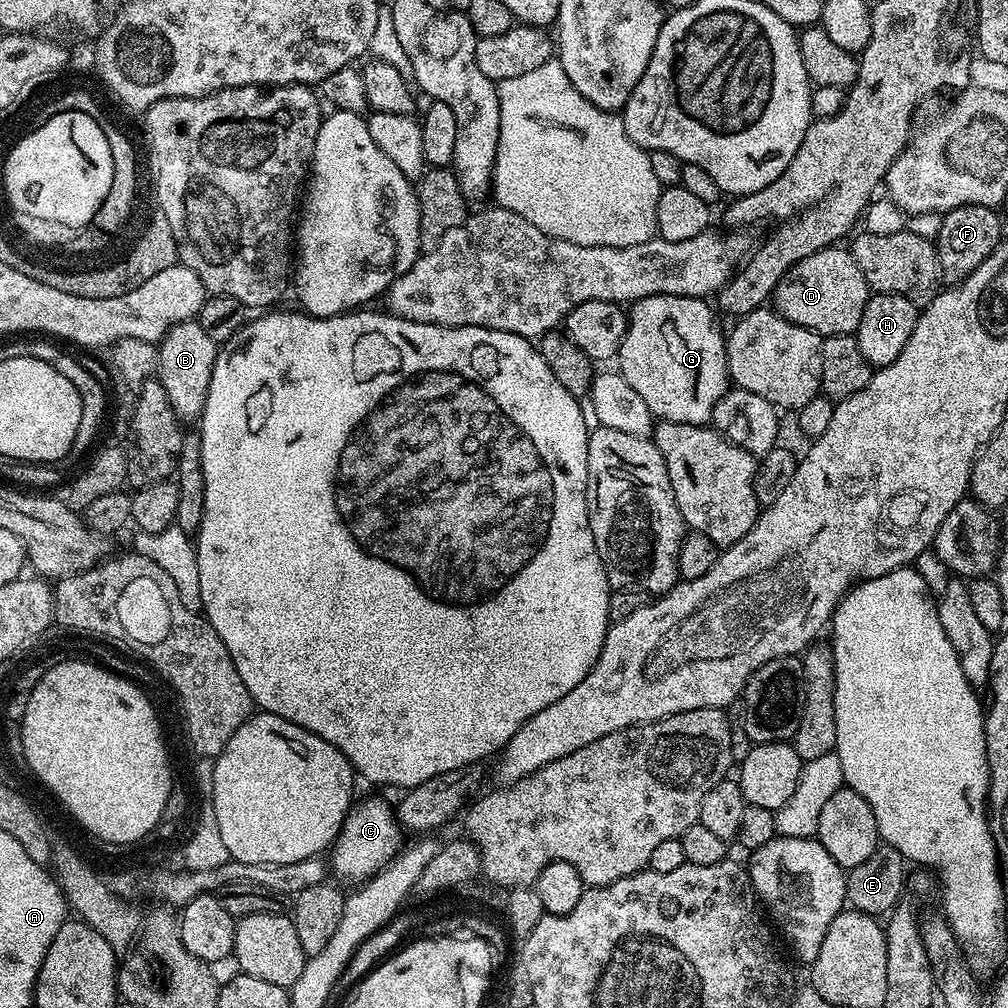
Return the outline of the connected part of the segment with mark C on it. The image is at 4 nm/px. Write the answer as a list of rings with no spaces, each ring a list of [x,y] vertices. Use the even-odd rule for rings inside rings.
[[[376,796],[370,797],[369,800],[357,799],[348,809],[348,817],[344,819],[344,825],[340,827],[340,834],[336,837],[334,847],[331,849],[331,852],[333,851],[332,860],[330,859],[331,871],[335,875],[337,872],[344,880],[366,881],[371,876],[377,876],[402,851],[405,844],[406,833],[400,823],[396,821],[396,814],[391,803],[388,805],[386,801],[379,800]]]

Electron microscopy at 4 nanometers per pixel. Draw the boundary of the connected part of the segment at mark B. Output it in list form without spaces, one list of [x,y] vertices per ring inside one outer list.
[[[199,319],[187,320],[174,325],[159,341],[158,379],[174,406],[174,414],[182,422],[199,421],[206,406],[206,394],[210,390],[210,378],[214,374],[218,346],[206,330],[202,330]]]

